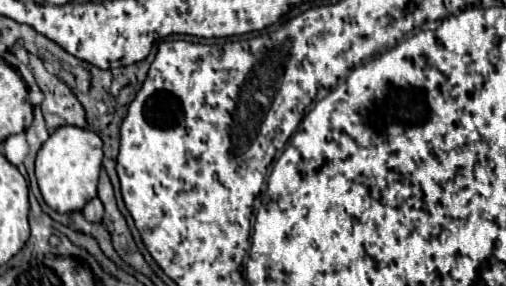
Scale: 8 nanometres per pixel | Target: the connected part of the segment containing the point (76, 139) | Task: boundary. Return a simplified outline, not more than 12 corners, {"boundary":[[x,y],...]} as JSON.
{"boundary":[[79,126],[43,142],[35,176],[47,206],[97,196],[103,142]]}

